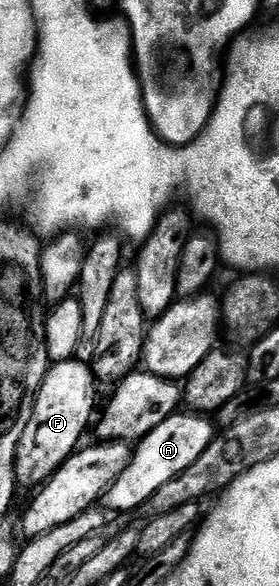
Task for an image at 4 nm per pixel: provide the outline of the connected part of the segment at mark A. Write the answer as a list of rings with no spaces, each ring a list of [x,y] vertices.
[[[175,413],[169,415],[156,429],[137,440],[133,448],[128,465],[120,477],[106,491],[104,503],[107,503],[114,511],[134,511],[142,507],[146,502],[153,500],[168,481],[172,481],[180,473],[184,473],[208,449],[208,445],[214,440],[216,427],[209,423],[207,416],[202,413],[190,413],[182,415]]]

